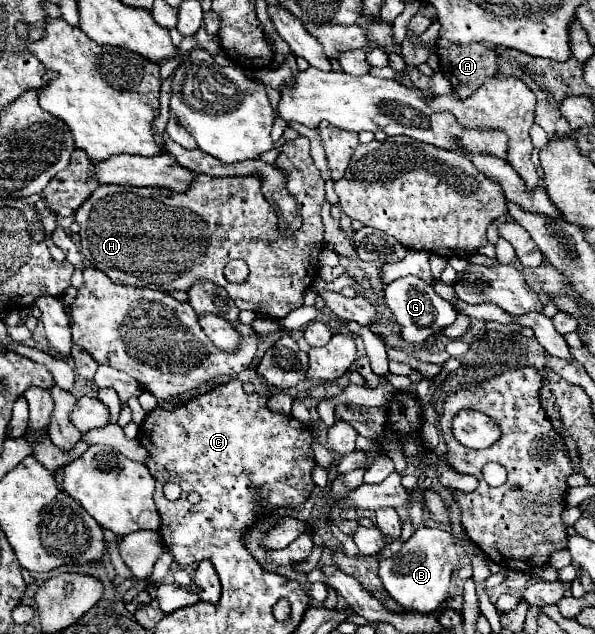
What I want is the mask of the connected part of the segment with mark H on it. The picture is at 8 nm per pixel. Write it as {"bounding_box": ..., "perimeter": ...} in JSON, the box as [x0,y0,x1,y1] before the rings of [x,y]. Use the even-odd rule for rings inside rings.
{"bounding_box":[75,137,325,319],"perimeter":[[[297,137],[283,145],[283,151],[275,163],[275,167],[287,173],[287,189],[295,195],[299,213],[303,215],[303,225],[291,235],[285,235],[277,229],[277,213],[275,209],[261,197],[259,179],[257,177],[209,177],[197,175],[195,183],[187,193],[169,193],[167,189],[153,187],[119,187],[119,185],[101,185],[89,201],[75,213],[75,221],[81,227],[81,251],[93,263],[95,269],[103,271],[111,281],[121,285],[149,287],[161,289],[165,293],[171,291],[187,291],[193,281],[207,279],[215,285],[227,289],[229,297],[235,301],[239,309],[255,311],[257,315],[265,315],[271,319],[283,319],[293,309],[303,305],[303,295],[309,285],[319,275],[319,253],[323,245],[323,221],[321,221],[321,203],[325,201],[323,177],[313,165],[309,157],[309,141],[305,137]],[[243,259],[249,265],[247,283],[229,283],[223,275],[225,261]]]}

